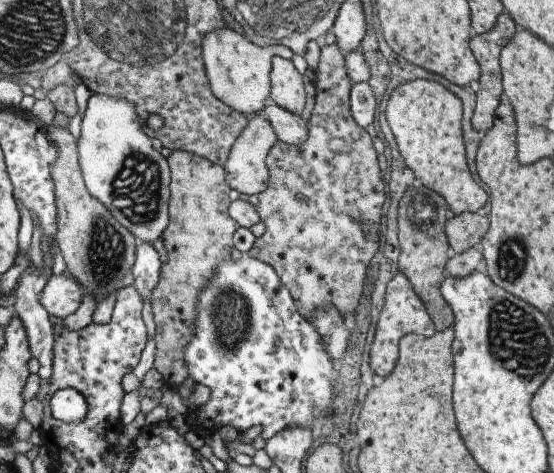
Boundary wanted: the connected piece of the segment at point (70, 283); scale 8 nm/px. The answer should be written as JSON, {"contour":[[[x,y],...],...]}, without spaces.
{"contour":[[[63,272],[50,275],[42,288],[40,302],[48,316],[62,319],[79,308],[83,295],[83,288],[67,272]]]}

